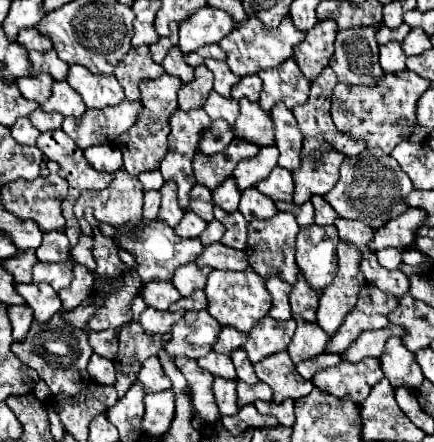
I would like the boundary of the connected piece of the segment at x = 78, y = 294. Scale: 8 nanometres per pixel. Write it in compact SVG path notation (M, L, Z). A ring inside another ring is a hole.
M72 260L72 266L74 266L72 284L58 292L62 300L62 310L76 308L82 300L86 300L92 294L92 288L94 288L94 276L82 264L76 264L76 260Z

